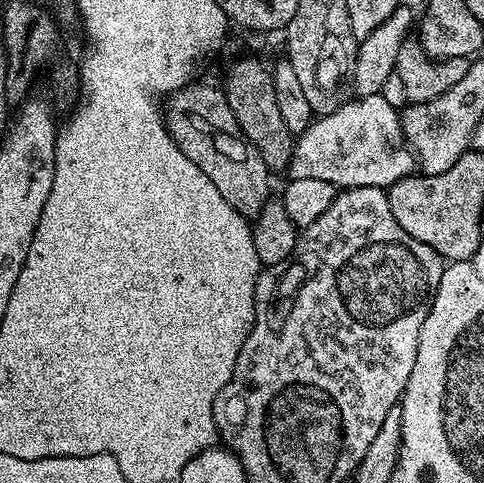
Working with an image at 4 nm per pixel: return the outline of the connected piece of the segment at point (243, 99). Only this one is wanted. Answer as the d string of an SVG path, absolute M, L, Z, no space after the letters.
M240 57L228 69L222 88L230 103L230 111L234 111L234 119L238 119L238 127L246 140L254 143L254 147L262 155L262 163L270 171L287 170L292 161L294 135L282 123L282 114L278 111L278 102L274 95L274 83L269 68L256 57Z

